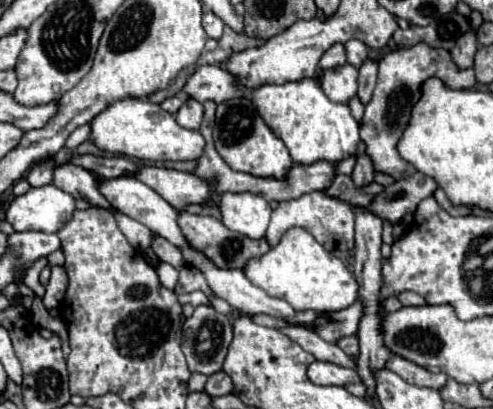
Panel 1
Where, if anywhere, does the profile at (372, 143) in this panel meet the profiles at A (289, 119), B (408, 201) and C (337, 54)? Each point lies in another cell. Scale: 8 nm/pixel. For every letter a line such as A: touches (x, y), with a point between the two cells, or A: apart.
A: touches (358, 131)
B: touches (407, 177)
C: apart

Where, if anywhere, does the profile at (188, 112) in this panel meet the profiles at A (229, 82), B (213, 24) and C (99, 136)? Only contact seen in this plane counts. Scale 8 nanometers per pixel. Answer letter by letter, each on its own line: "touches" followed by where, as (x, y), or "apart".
A: touches (194, 99)
B: apart
C: touches (183, 126)

